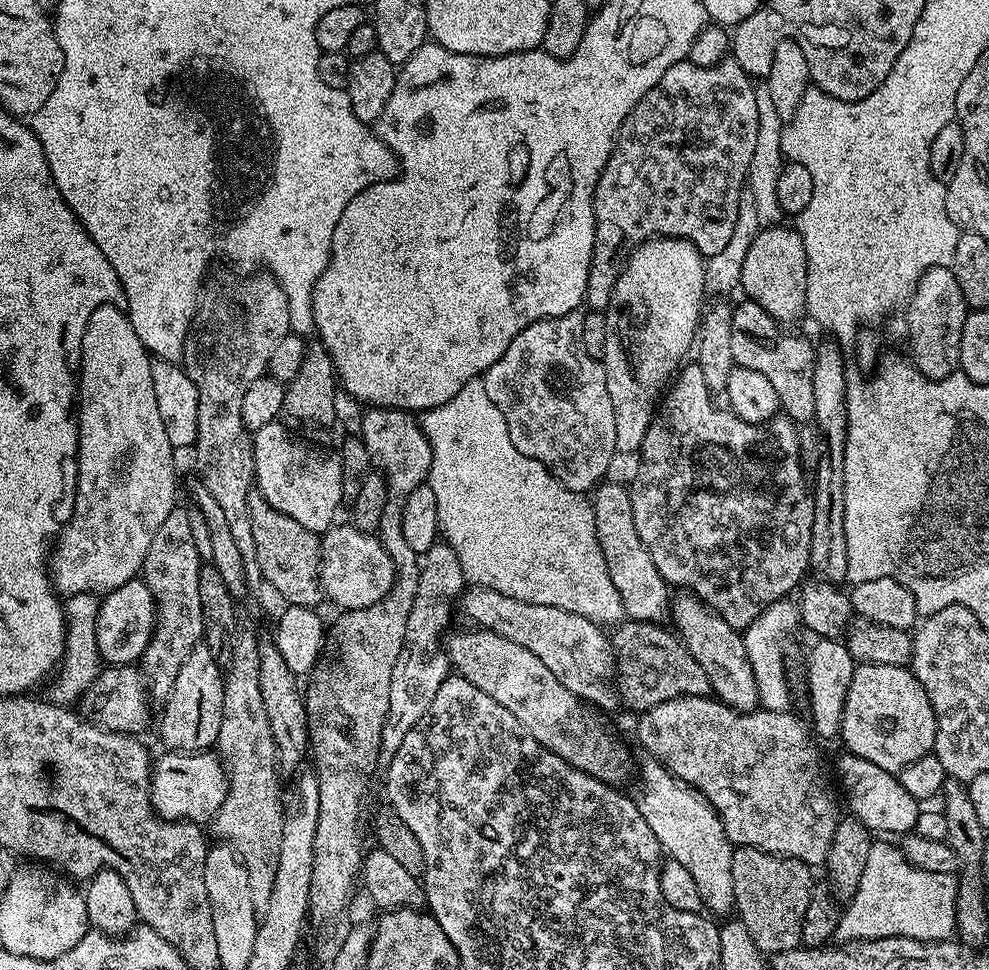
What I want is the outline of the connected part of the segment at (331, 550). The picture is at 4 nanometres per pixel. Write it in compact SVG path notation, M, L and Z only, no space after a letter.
M351 522L339 524L320 536L320 591L344 612L374 606L396 581L394 562L375 535L356 529Z

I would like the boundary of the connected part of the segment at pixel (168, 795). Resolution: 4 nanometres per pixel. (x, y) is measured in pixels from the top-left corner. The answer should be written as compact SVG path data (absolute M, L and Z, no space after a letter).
M165 751L165 756L155 757L152 766L152 805L163 820L191 820L194 824L207 825L228 796L228 773L219 757L211 751Z

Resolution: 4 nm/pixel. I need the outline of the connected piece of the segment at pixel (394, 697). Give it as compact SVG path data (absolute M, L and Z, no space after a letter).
M437 542L422 553L418 590L410 618L406 618L406 638L394 666L394 674L390 674L390 710L382 726L381 761L391 760L398 746L402 746L402 738L414 730L414 722L426 714L430 702L434 702L434 694L438 694L442 682L450 675L448 649L444 641L449 631L448 623L452 620L452 604L448 599L459 597L465 588L462 562L458 562L458 554L454 554L449 544Z

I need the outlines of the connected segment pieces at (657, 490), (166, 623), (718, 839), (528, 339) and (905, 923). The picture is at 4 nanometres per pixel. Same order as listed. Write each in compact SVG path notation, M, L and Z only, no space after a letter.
M685 363L675 373L670 387L663 393L638 453L640 465L636 468L636 477L633 478L632 484L630 483L630 502L634 510L634 526L638 530L638 538L642 538L642 546L646 546L646 550L650 550L650 558L654 558L654 566L658 566L658 574L662 574L664 581L673 589L691 592L703 604L707 604L708 607L715 610L731 628L747 630L769 604L795 593L798 585L805 579L806 573L809 571L810 530L814 526L810 480L800 465L797 425L783 414L773 416L764 424L742 422L742 418L738 418L727 407L719 408L716 405L719 403L706 386L706 378L702 378L699 364L688 363Z
M177 506L170 514L166 514L166 522L158 526L158 534L154 534L150 550L146 550L142 569L143 582L152 591L152 597L156 599L156 629L152 631L152 637L142 657L142 675L153 701L167 700L170 690L174 690L174 678L178 678L178 670L182 670L182 662L186 662L190 650L194 650L194 646L201 643L204 634L202 602L198 602L198 574L201 567L202 561L194 546L186 511L183 507Z
M648 758L645 761L640 768L640 780L644 783L644 789L638 795L638 803L642 818L646 818L646 826L654 830L654 838L658 838L661 849L671 859L682 862L686 870L690 870L690 878L698 882L698 894L702 894L705 909L713 917L727 917L736 906L732 873L734 845L722 826L720 816L708 803L708 799L701 796L695 788L680 781L659 760Z
M579 311L526 326L526 330L506 346L506 354L488 368L482 379L486 394L490 394L494 406L498 406L506 418L510 442L514 442L522 454L538 461L559 484L565 484L571 492L588 494L607 477L604 475L612 459L618 456L614 406L610 402L603 363L586 354L586 346L582 346L582 316Z
M873 842L870 854L866 854L866 870L862 870L862 882L858 890L840 913L838 930L832 940L837 945L849 944L852 940L877 940L891 936L905 936L915 940L946 940L956 932L956 890L957 877L953 874L909 871L905 880L892 880L892 848L888 844Z

